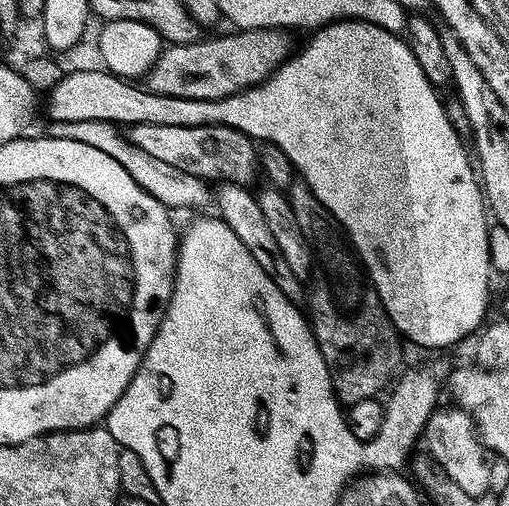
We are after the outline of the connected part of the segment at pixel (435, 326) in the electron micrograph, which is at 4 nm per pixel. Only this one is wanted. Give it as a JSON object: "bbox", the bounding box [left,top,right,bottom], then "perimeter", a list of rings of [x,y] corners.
{"bbox":[48,21,491,346],"perimeter":[[[338,21],[322,26],[309,42],[306,50],[298,49],[280,66],[265,82],[244,90],[241,94],[232,94],[230,98],[221,98],[217,102],[207,100],[191,100],[154,94],[148,88],[140,90],[132,81],[110,74],[108,70],[89,72],[65,72],[57,84],[48,91],[49,114],[54,123],[99,121],[116,124],[118,127],[143,124],[148,125],[181,125],[183,128],[196,126],[225,125],[241,130],[247,137],[254,140],[264,140],[266,143],[278,146],[291,160],[296,173],[308,184],[313,195],[321,201],[321,205],[341,225],[345,232],[348,245],[355,251],[364,271],[369,275],[375,292],[385,309],[384,314],[391,319],[402,339],[414,342],[417,346],[453,346],[464,340],[468,334],[476,335],[486,321],[485,313],[489,310],[489,276],[491,269],[488,254],[488,232],[491,225],[487,217],[486,198],[478,171],[471,161],[471,154],[465,151],[461,143],[462,135],[451,124],[445,111],[446,103],[441,102],[438,87],[433,86],[423,76],[423,68],[419,68],[419,60],[415,60],[415,52],[411,52],[408,41],[400,33],[385,31],[373,23],[360,21]]]}

